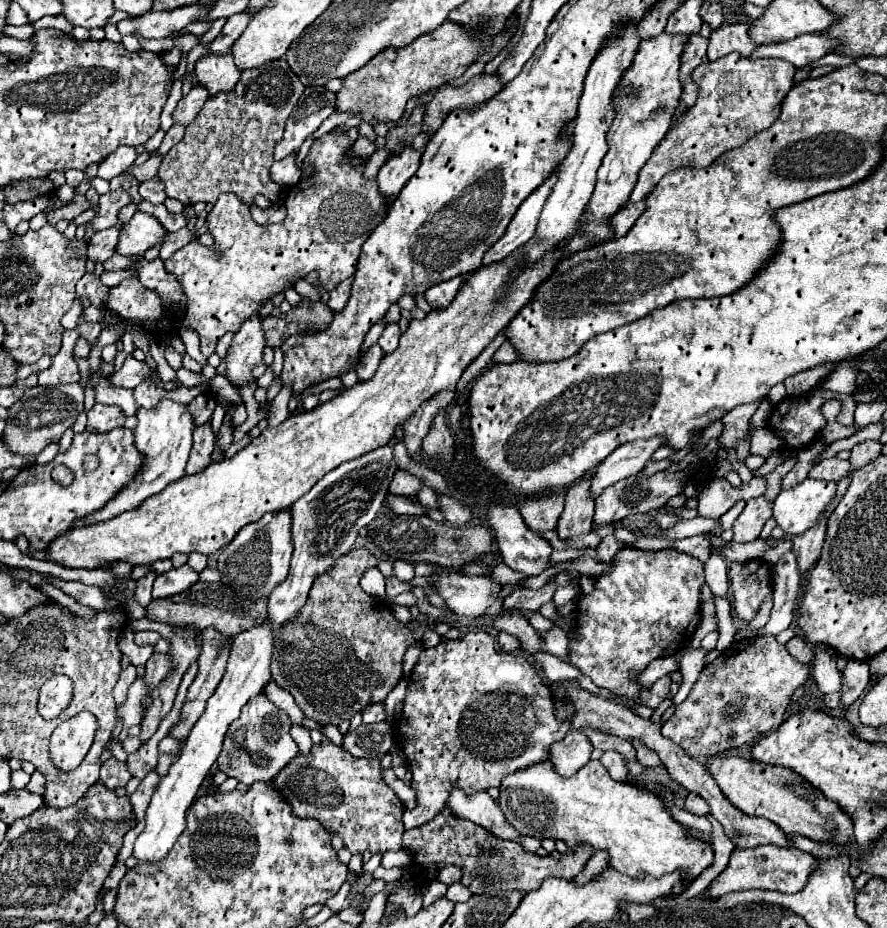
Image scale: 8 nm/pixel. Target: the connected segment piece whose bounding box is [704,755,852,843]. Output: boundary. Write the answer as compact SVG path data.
M720 755L708 757L704 767L714 777L722 795L746 815L764 817L786 833L800 833L814 841L834 839L842 843L852 837L852 821L848 815L844 815L836 803L828 801L812 783L788 767Z

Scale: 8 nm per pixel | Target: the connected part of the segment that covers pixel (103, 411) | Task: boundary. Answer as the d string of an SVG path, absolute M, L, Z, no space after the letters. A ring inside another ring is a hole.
M94 403L94 407L87 413L86 430L105 433L116 427L123 427L124 421L126 421L126 415L120 411L120 407Z

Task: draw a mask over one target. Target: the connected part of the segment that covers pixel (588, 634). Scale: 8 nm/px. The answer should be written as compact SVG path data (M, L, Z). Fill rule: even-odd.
M622 549L614 557L614 569L596 577L594 591L580 597L578 603L578 631L576 639L568 643L568 663L576 665L584 675L588 675L596 687L608 689L612 695L640 705L640 693L646 689L634 679L642 673L650 661L658 657L676 655L678 649L686 645L696 617L700 617L700 589L704 585L702 563L676 549L662 551L642 551L642 549Z

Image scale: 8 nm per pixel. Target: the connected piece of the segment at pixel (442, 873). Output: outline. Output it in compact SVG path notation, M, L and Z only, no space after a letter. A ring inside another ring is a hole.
M449 865L439 871L438 880L449 886L454 882L460 881L463 869L460 866Z

